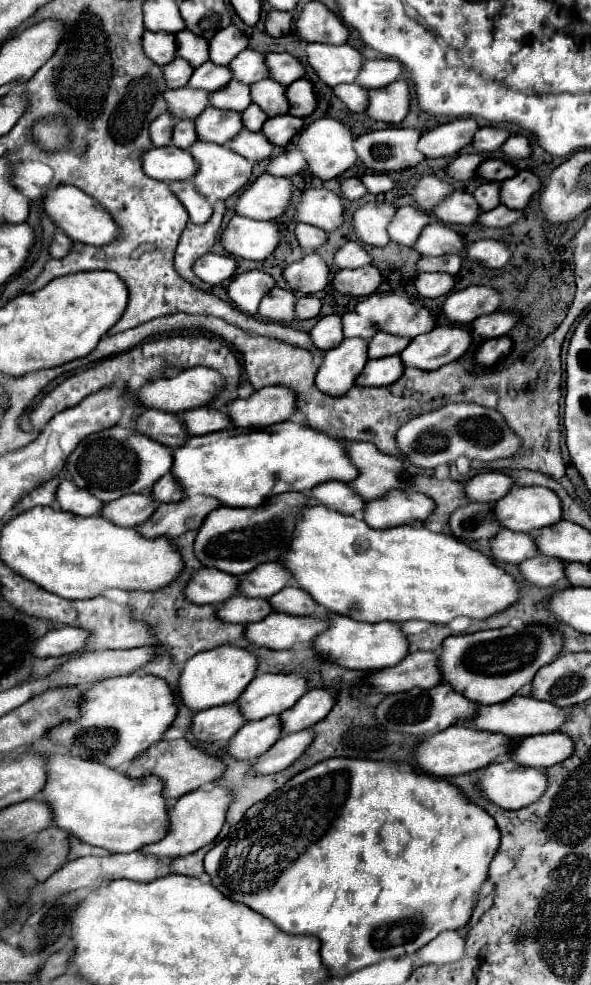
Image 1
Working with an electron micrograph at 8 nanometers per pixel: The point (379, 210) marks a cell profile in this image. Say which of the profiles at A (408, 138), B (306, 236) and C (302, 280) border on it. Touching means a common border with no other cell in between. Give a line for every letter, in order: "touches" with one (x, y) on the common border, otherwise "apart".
A: apart
B: apart
C: apart

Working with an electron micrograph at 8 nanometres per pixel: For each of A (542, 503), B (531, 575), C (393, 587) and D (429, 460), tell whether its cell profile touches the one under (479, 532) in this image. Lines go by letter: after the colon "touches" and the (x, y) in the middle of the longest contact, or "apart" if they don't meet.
A: touches (495, 517)
B: apart
C: touches (459, 538)
D: apart

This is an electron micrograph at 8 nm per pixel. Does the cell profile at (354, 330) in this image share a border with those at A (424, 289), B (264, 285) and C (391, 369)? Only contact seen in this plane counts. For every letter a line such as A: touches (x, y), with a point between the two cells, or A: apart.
A: apart
B: apart
C: apart

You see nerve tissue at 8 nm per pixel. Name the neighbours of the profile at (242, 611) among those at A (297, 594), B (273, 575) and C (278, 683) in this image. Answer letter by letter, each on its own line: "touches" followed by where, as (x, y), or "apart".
A: touches (270, 605)
B: touches (251, 597)
C: apart

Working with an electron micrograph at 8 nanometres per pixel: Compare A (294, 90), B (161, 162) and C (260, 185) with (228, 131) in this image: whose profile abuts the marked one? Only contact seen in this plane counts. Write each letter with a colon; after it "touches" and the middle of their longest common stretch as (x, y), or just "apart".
A: apart
B: apart
C: apart

